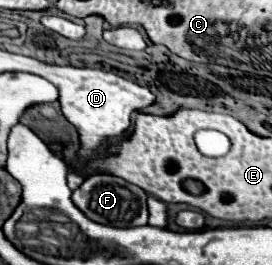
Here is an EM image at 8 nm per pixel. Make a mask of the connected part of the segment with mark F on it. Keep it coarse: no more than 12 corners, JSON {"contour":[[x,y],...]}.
{"contour":[[95,173],[71,199],[91,221],[147,225],[147,193]]}

